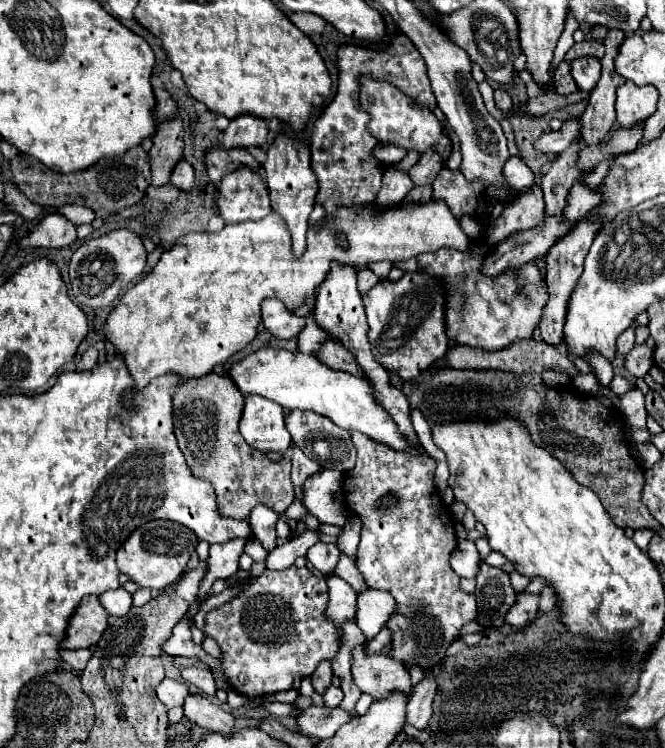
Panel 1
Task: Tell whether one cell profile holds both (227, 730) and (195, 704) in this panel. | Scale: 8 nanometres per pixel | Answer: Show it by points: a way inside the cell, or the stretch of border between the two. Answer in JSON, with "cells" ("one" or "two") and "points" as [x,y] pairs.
{"cells":"one","points":[[212,713]]}

